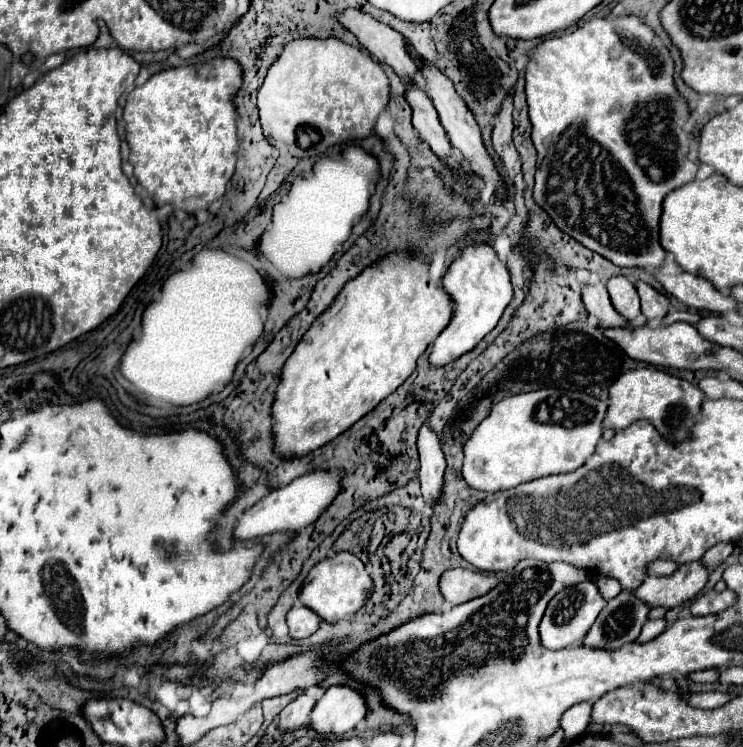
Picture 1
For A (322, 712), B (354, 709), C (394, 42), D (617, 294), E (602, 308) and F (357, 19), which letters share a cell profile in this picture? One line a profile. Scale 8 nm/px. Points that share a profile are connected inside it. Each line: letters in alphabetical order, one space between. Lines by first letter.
A B
C F
D
E

